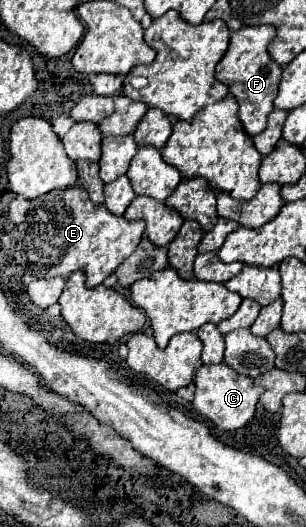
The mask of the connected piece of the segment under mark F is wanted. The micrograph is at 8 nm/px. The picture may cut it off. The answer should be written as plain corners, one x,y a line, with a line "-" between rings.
257,25
257,27
243,27
231,35
229,49
225,57
217,65
217,79
229,85
231,95
239,101
239,119
243,123
245,133
251,137
261,133
267,125
267,117
273,111
273,101
277,97
277,87
281,81
281,65
277,65
271,57
267,47
277,37
277,31
271,25

